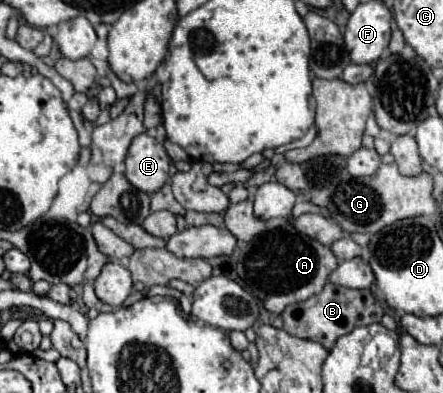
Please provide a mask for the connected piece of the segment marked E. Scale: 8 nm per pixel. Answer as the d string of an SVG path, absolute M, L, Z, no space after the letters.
M141 133L133 139L129 147L125 159L125 175L137 189L143 189L145 193L155 193L169 179L169 163L171 159L165 153L163 143L147 133Z

